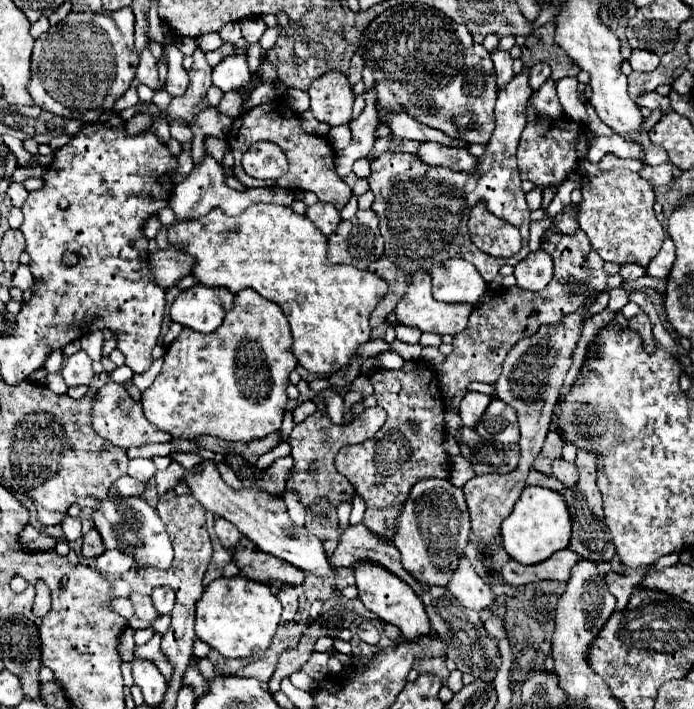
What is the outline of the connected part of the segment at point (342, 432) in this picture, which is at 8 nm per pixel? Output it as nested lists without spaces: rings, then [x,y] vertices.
[[[375,406],[375,408],[367,408],[357,420],[353,420],[351,424],[333,424],[327,412],[315,410],[309,418],[305,418],[301,424],[297,424],[289,436],[289,446],[291,446],[291,456],[293,456],[293,466],[289,470],[289,478],[285,482],[287,490],[295,490],[299,496],[299,502],[309,510],[311,504],[315,504],[315,500],[327,498],[331,500],[331,504],[335,504],[335,508],[341,502],[353,502],[355,490],[351,488],[349,480],[339,474],[333,466],[333,460],[337,456],[337,452],[347,446],[347,444],[359,444],[365,442],[369,438],[375,436],[375,432],[385,424],[385,412],[383,408]]]

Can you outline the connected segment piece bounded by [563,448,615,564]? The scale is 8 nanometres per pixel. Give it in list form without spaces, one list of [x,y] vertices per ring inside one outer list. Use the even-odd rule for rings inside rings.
[[[579,448],[579,452],[577,452],[579,482],[577,482],[577,486],[563,490],[563,498],[569,506],[571,522],[573,522],[573,536],[571,536],[569,550],[577,552],[581,558],[587,558],[587,560],[593,560],[595,564],[599,564],[599,562],[611,562],[615,558],[615,548],[613,548],[613,540],[611,540],[607,526],[605,526],[605,520],[603,520],[601,494],[599,494],[597,484],[595,484],[595,474],[597,474],[595,462],[597,462],[595,454],[587,454],[585,450]]]

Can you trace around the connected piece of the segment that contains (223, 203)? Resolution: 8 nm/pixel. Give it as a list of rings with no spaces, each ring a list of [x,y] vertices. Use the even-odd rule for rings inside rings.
[[[205,154],[203,160],[197,166],[193,166],[191,174],[175,186],[169,206],[175,212],[175,222],[179,222],[179,220],[197,220],[199,216],[205,216],[207,212],[211,212],[211,208],[219,208],[227,216],[237,216],[243,210],[247,210],[251,204],[257,204],[257,202],[291,206],[293,200],[295,200],[295,194],[289,190],[283,190],[283,188],[251,188],[247,192],[237,192],[237,190],[229,188],[225,182],[225,172],[223,172],[221,164],[213,156]]]

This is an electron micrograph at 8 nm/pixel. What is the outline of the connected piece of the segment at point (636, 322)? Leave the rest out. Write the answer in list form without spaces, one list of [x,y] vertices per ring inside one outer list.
[[[639,312],[637,316],[633,316],[633,318],[629,320],[629,328],[641,334],[645,348],[651,352],[653,346],[655,346],[655,340],[653,340],[653,334],[651,334],[651,324],[649,324],[647,314],[645,314],[645,312]]]

